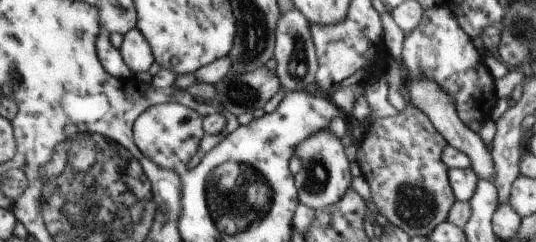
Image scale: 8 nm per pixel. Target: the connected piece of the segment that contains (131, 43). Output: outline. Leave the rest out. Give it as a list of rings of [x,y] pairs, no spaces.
[[[136,27],[130,29],[123,36],[119,51],[133,74],[149,72],[150,67],[155,61],[149,42]]]

